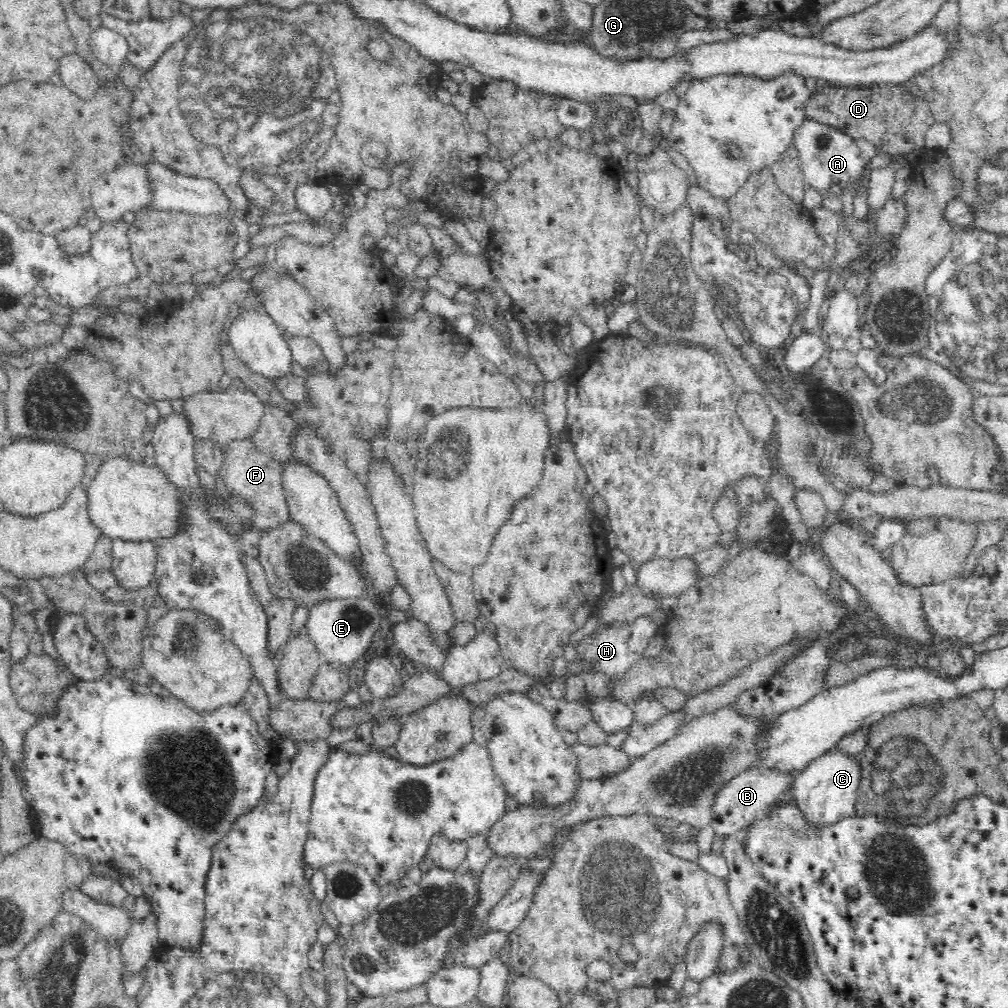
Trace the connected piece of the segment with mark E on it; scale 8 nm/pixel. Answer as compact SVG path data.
M345 596L339 599L314 603L309 608L306 629L314 645L322 655L326 656L332 664L350 664L354 660L362 658L366 650L370 648L374 633L380 627L383 619L380 615L382 604L378 600L370 598L351 598Z

